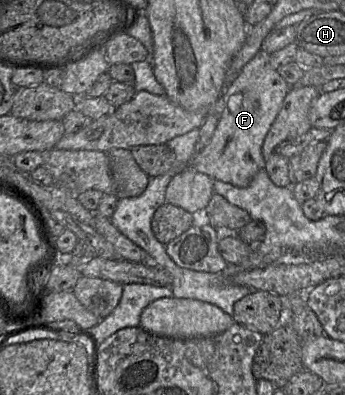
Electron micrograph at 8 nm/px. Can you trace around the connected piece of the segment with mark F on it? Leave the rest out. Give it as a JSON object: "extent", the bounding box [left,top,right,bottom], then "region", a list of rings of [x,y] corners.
{"extent":[189,50,291,187],"region":[[[260,50],[240,71],[238,76],[228,82],[222,95],[222,113],[210,142],[192,159],[189,166],[214,180],[236,187],[247,187],[254,176],[264,169],[265,158],[262,154],[264,139],[278,115],[282,103],[291,86],[279,75],[270,62],[271,54]]]}

